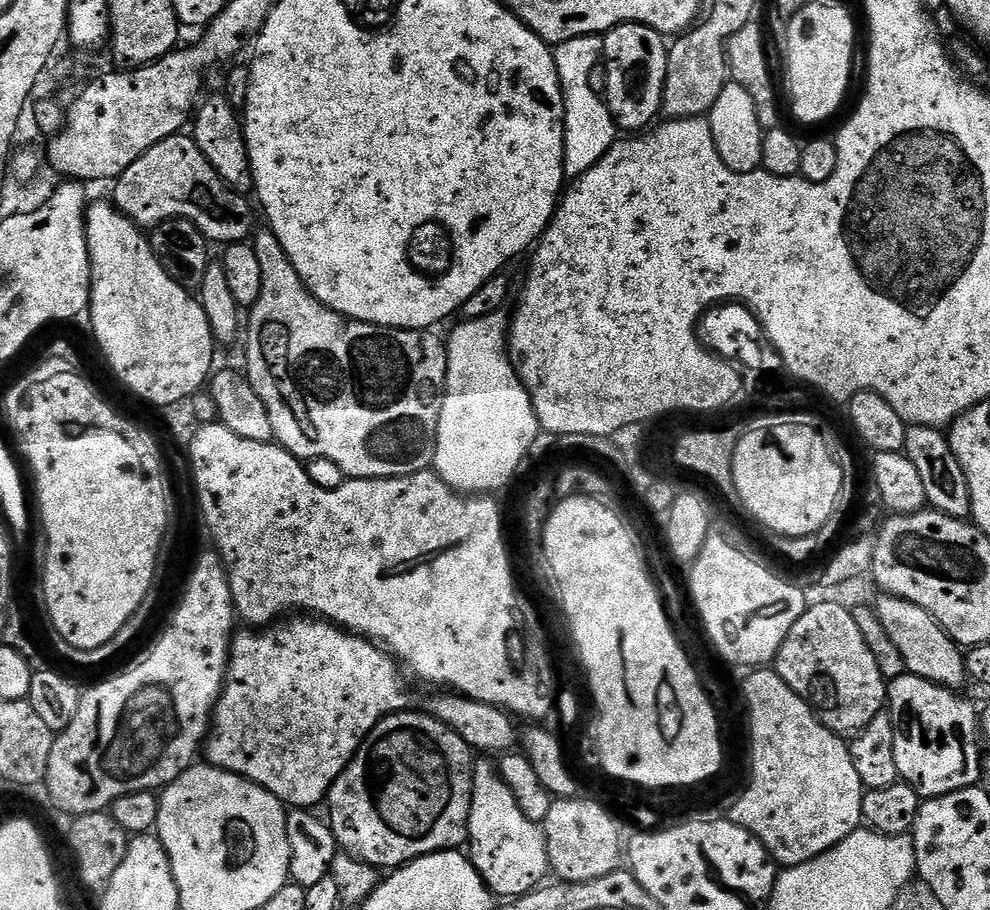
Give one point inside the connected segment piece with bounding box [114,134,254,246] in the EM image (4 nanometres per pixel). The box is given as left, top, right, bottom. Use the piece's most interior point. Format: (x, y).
(173, 181)

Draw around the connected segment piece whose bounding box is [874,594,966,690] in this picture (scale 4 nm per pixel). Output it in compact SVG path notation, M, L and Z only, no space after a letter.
M887 594L879 597L881 600L874 604L878 618L882 622L882 626L886 626L886 634L890 634L890 642L894 642L894 646L898 646L898 654L902 654L905 669L911 675L918 678L926 678L935 684L941 684L943 688L960 690L966 681L966 656L962 651L961 645L957 644L940 623L934 619L926 610L922 610L922 606L914 606L914 602L906 602L897 596Z

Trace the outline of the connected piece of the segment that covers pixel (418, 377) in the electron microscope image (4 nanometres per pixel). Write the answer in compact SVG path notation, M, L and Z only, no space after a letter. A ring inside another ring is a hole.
M271 230L257 231L254 239L251 241L252 249L258 254L258 267L262 269L262 294L258 294L258 302L251 305L250 312L252 317L246 320L246 340L248 336L248 369L246 375L249 382L254 386L254 390L258 394L258 398L262 398L262 402L266 406L270 414L270 422L275 443L287 450L290 455L296 457L301 462L309 460L317 460L318 458L330 458L330 462L338 462L338 466L342 466L345 477L353 480L385 480L386 478L394 478L395 476L409 476L410 474L418 474L419 472L427 472L435 465L436 462L436 439L438 438L438 422L440 421L440 411L444 405L444 383L448 377L448 349L443 339L439 340L432 330L417 330L414 328L383 328L380 324L367 324L361 320L351 320L348 316L338 314L333 308L327 308L322 302L318 302L318 298L312 296L312 291L305 286L302 278L298 274L298 270L294 270L294 266L290 262L290 258L286 254L286 250L282 250L282 242L278 242L278 238ZM292 392L304 396L304 408L292 408Z

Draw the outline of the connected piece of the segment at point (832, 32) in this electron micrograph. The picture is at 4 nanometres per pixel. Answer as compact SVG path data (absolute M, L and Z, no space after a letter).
M814 2L803 8L788 24L788 96L792 99L792 112L804 124L820 124L840 108L848 92L848 79L852 76L852 47L856 44L856 24L844 8L836 4Z

